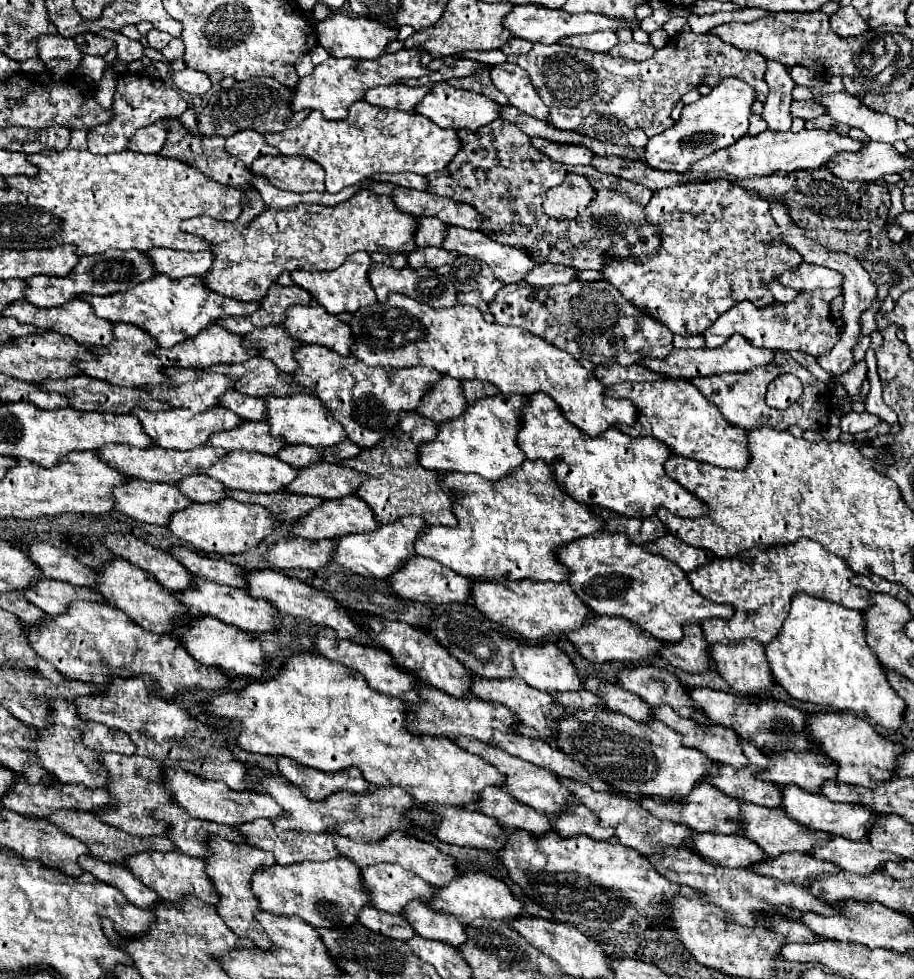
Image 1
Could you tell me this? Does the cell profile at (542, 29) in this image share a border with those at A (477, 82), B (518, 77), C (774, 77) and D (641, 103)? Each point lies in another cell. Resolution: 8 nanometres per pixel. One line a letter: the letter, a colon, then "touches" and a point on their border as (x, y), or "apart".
A: apart
B: apart
C: apart
D: touches (545, 44)

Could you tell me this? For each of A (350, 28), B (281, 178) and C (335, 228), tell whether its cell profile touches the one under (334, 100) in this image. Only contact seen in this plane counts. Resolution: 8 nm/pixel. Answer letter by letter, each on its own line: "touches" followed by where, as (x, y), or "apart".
A: touches (343, 57)
B: apart
C: apart

